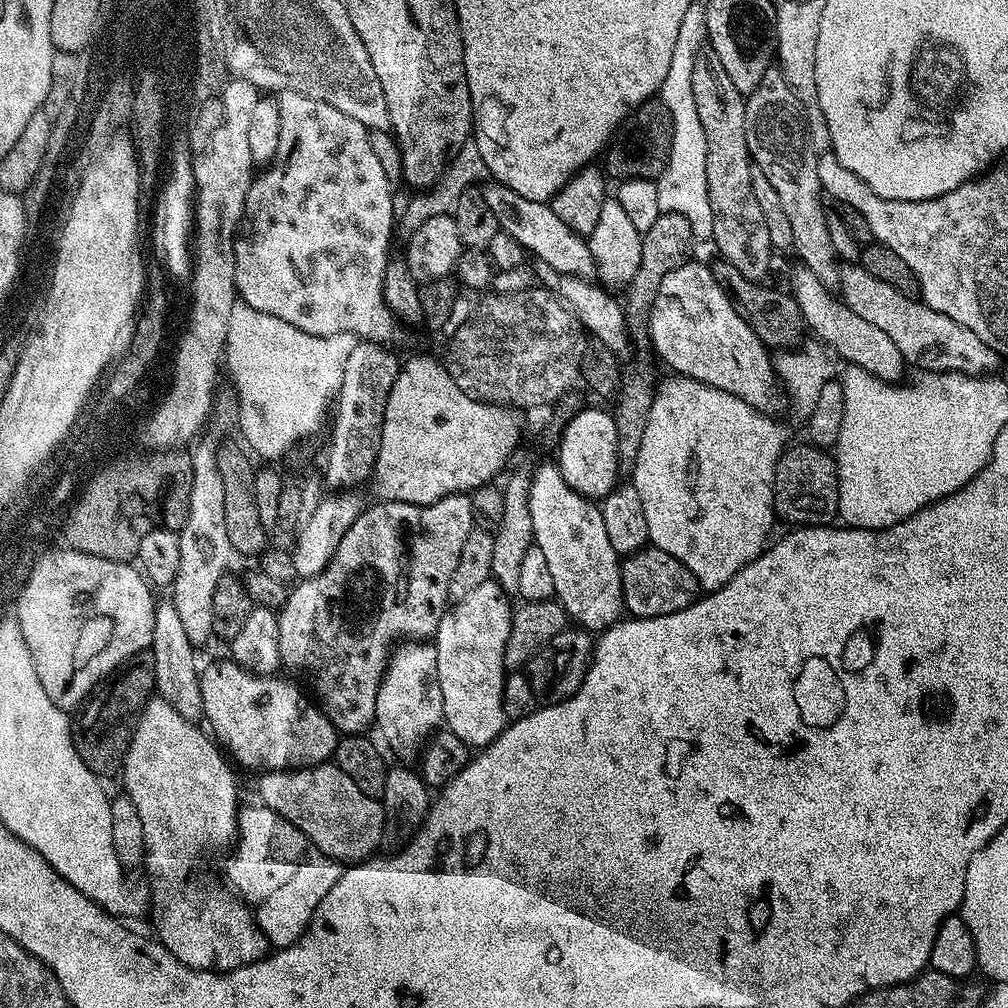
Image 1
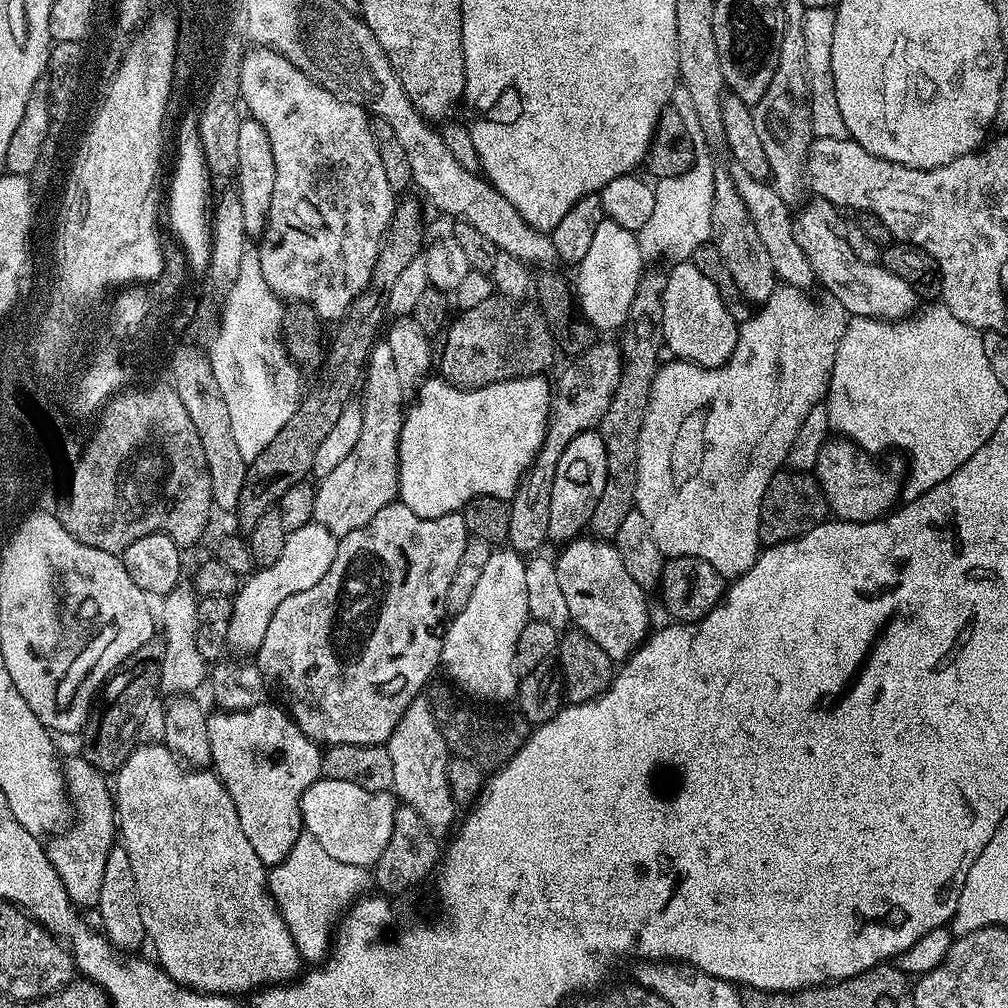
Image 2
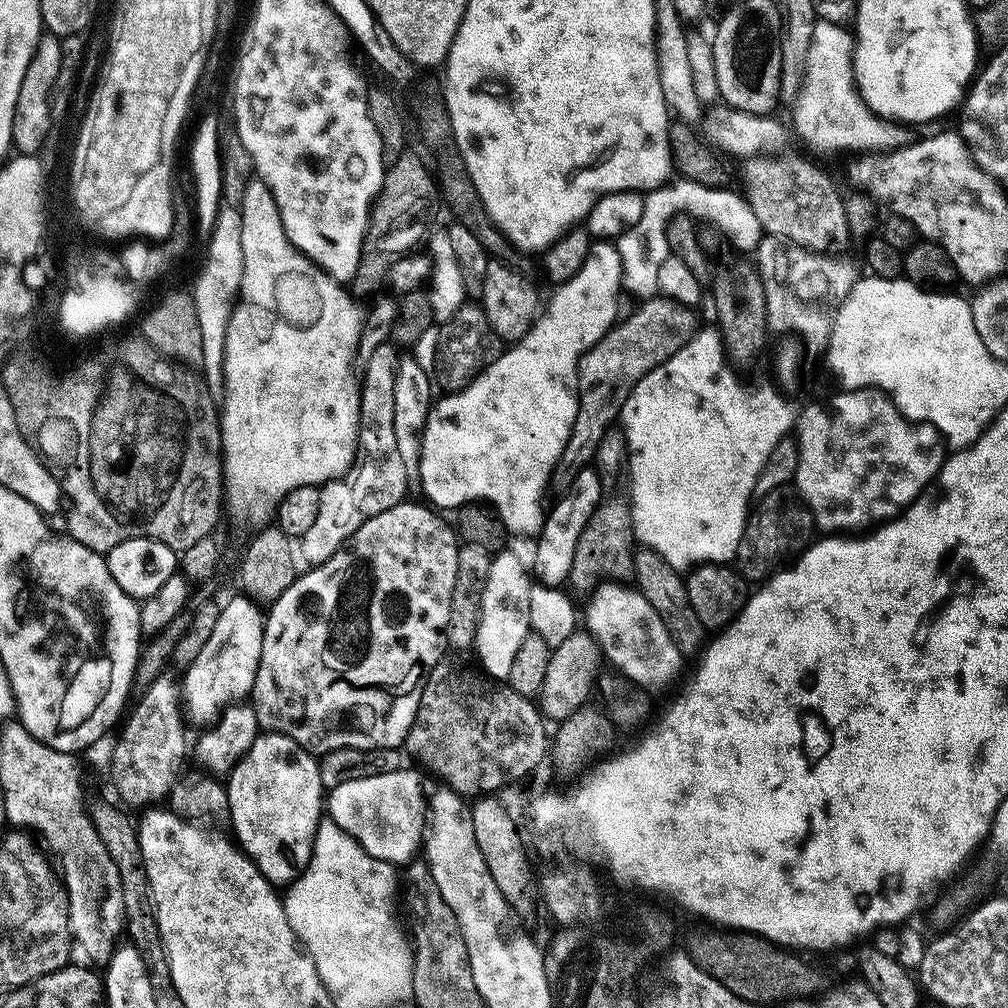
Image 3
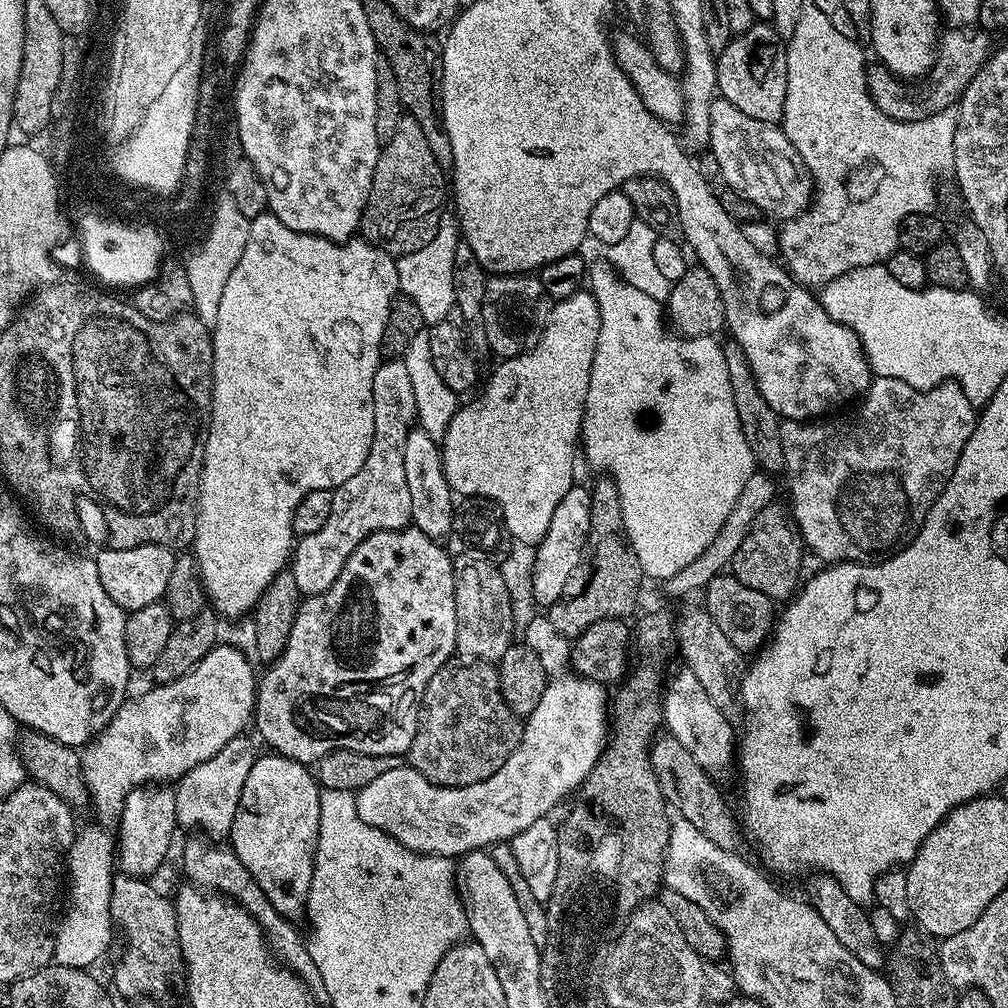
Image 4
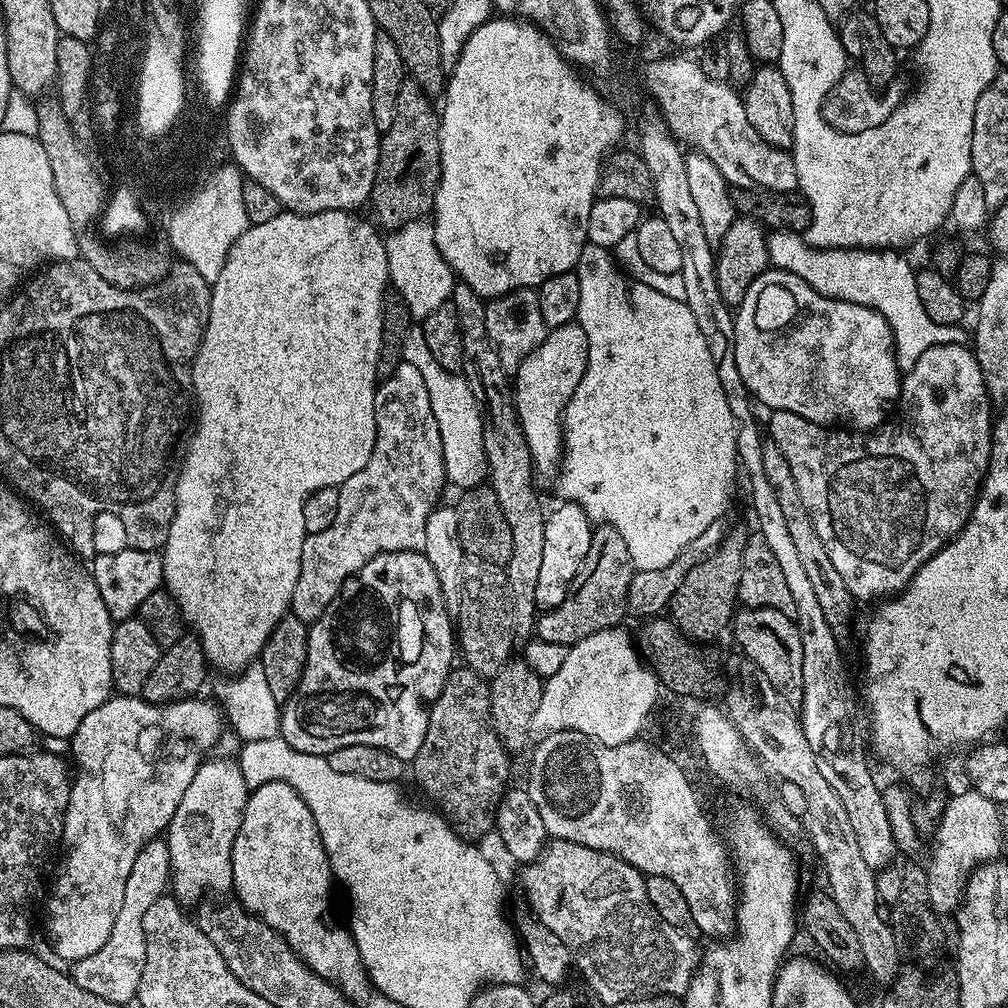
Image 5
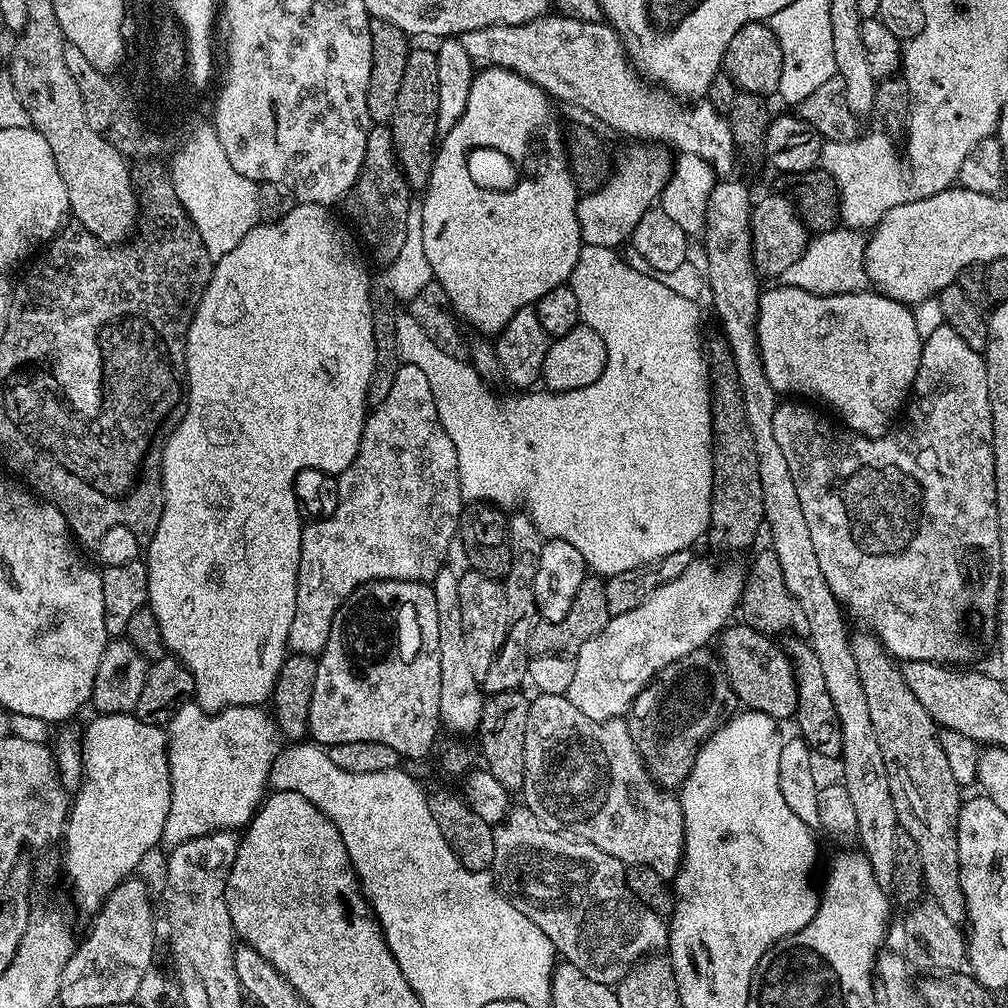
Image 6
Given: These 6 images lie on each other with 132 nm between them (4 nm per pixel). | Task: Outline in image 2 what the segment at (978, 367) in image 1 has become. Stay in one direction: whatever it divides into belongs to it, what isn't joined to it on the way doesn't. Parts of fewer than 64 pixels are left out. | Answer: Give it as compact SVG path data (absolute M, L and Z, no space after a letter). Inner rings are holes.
M823 198L810 200L799 209L800 213L795 213L792 226L794 238L798 238L798 246L802 246L802 253L811 264L817 283L822 284L832 294L831 299L853 317L891 321L909 317L915 311L918 300L913 288L883 265L859 261L844 237L841 209Z

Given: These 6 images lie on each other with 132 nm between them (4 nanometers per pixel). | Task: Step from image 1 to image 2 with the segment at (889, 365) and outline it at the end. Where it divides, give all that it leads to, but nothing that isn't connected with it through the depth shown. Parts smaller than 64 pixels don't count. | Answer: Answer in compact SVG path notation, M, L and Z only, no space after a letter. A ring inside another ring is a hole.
M737 166L731 169L731 173L738 194L742 194L742 202L746 202L746 210L750 210L750 218L754 218L754 230L758 230L758 238L762 238L762 246L766 246L777 277L796 288L809 289L809 285L813 285L816 279L811 264L802 253L802 246L798 246L798 238L794 238L792 226L794 218L790 213L790 205L777 194L771 183L756 180L746 170Z

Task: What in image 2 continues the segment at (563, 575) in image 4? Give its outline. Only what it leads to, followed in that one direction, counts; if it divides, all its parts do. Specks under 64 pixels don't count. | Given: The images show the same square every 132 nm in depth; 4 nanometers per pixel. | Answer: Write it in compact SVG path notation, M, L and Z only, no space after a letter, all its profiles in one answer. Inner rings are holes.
M599 431L578 434L562 450L562 458L558 461L558 470L554 470L554 490L550 490L550 526L548 540L563 546L575 540L591 525L594 506L598 506L598 498L602 498L602 490L606 487L606 446L602 442Z

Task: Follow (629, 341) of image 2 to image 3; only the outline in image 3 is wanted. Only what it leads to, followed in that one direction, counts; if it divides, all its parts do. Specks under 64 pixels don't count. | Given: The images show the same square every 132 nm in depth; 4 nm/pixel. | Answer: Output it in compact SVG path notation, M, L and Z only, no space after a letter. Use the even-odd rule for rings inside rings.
M613 426L598 442L594 461L600 484L604 488L582 538L578 538L578 550L574 550L574 566L570 570L567 583L573 584L578 591L587 593L601 582L624 582L633 575L632 553L634 537L632 535L632 501L626 489L630 484L628 474L628 443L623 431Z

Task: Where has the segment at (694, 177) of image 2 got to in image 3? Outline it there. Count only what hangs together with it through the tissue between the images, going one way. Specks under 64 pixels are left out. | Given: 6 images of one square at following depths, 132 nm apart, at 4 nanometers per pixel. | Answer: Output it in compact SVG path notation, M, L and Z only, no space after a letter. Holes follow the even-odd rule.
M677 179L647 193L642 206L642 219L630 226L626 234L616 237L614 243L622 258L623 289L638 297L638 300L651 299L659 293L658 271L662 262L670 255L668 247L668 221L681 214L697 221L712 219L716 224L728 224L728 236L748 254L755 253L762 235L758 218L752 205L743 195L731 192L731 187L711 188L693 180Z

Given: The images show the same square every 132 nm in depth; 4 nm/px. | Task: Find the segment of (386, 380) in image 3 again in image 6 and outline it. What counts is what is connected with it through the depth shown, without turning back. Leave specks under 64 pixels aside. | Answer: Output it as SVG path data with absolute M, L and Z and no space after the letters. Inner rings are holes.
M401 363L398 374L394 374L394 386L390 386L390 394L381 404L375 405L369 411L362 430L362 442L358 446L358 454L354 462L350 462L339 473L338 483L338 510L329 520L314 520L303 525L302 550L298 562L298 578L296 579L296 609L294 610L294 622L290 626L288 635L288 647L292 652L319 657L320 651L326 646L326 640L330 638L330 626L336 617L336 611L344 604L344 599L355 588L361 588L371 580L418 580L430 582L445 567L444 555L448 547L454 544L458 536L460 526L460 514L462 511L462 497L460 495L460 479L458 478L458 458L454 450L454 442L450 442L450 434L442 430L442 422L438 418L438 410L434 406L434 394L430 394L430 378L418 370L418 366Z

